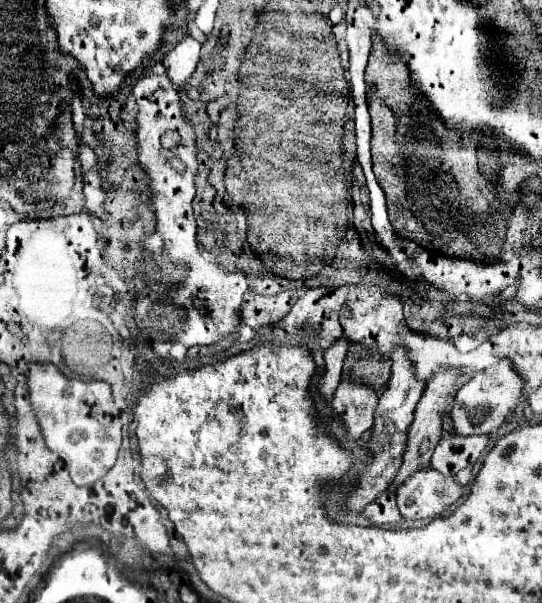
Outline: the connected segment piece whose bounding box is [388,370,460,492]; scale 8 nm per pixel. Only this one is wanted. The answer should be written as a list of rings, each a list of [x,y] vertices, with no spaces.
[[[444,370],[444,372],[438,372],[434,374],[426,388],[424,388],[424,394],[416,406],[416,412],[414,412],[414,420],[408,428],[408,440],[406,440],[406,450],[402,454],[402,466],[400,470],[396,472],[396,478],[392,480],[392,484],[388,486],[388,492],[396,492],[396,488],[408,478],[412,476],[414,472],[418,472],[420,468],[428,466],[430,464],[430,458],[432,458],[432,452],[436,448],[436,444],[440,442],[442,438],[442,422],[444,422],[444,416],[448,414],[450,406],[452,406],[452,384],[454,380],[458,378],[460,370]]]

